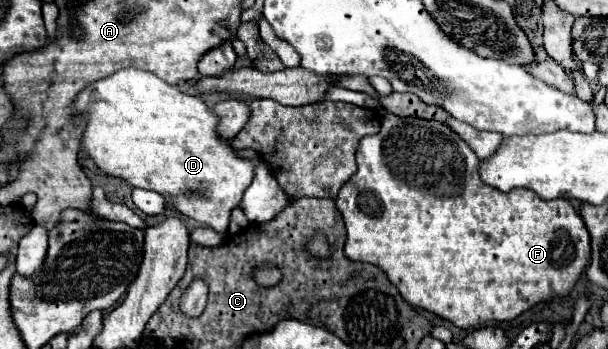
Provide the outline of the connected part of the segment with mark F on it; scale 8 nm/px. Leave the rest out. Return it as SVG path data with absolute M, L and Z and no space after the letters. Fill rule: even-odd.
M388 112L382 118L380 132L360 140L360 146L356 152L356 162L358 162L358 172L348 180L348 184L342 186L342 190L336 198L336 206L342 212L344 222L346 222L346 230L348 230L346 256L350 260L376 264L378 268L382 268L388 274L388 278L392 280L392 284L396 284L396 288L400 290L400 294L404 296L404 300L408 304L420 306L428 312L434 312L434 314L450 320L458 328L476 328L476 326L482 326L490 320L510 322L540 302L566 298L570 294L570 290L574 288L576 280L580 278L580 274L588 266L590 234L586 230L584 220L580 218L580 214L574 210L574 206L568 200L556 198L552 202L546 202L546 200L540 200L540 196L536 196L536 192L530 192L530 190L518 188L518 190L510 190L508 194L504 194L492 186L482 184L478 180L480 178L478 176L480 158L470 150L470 146L456 132L452 132L442 122L420 120L420 118L400 118L400 116L394 116Z

